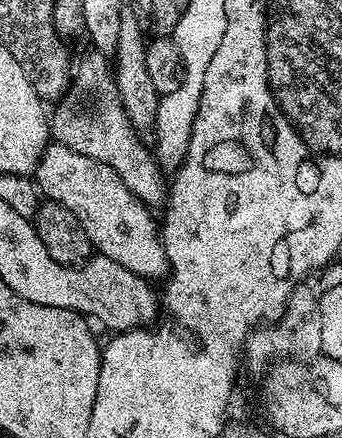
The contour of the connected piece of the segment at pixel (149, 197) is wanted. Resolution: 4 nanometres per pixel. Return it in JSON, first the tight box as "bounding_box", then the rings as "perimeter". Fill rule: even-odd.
{"bounding_box":[50,49,166,205],"perimeter":[[[95,49],[89,50],[89,52],[89,55],[86,56],[81,63],[79,60],[78,83],[80,79],[81,85],[84,86],[86,90],[96,91],[96,104],[94,104],[93,107],[64,107],[61,111],[56,112],[53,110],[50,115],[51,138],[66,144],[70,149],[74,149],[86,157],[94,157],[98,161],[110,165],[110,167],[122,177],[124,184],[126,184],[143,203],[149,205],[155,205],[155,203],[163,204],[166,199],[165,172],[161,171],[160,165],[156,162],[155,154],[150,150],[149,144],[147,147],[147,145],[140,140],[143,139],[141,132],[132,126],[130,117],[124,112],[124,106],[120,103],[114,90],[114,79],[109,71],[109,60]]]}

